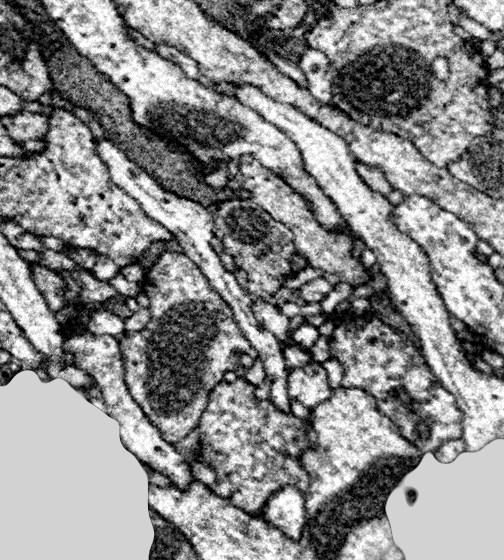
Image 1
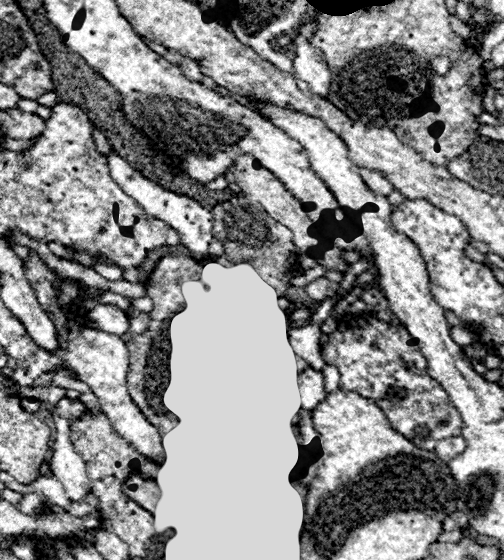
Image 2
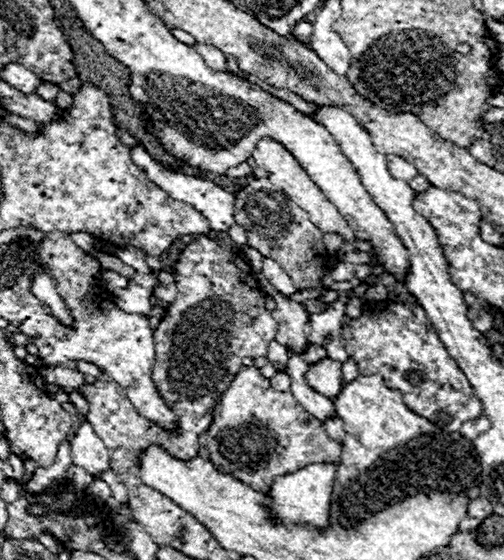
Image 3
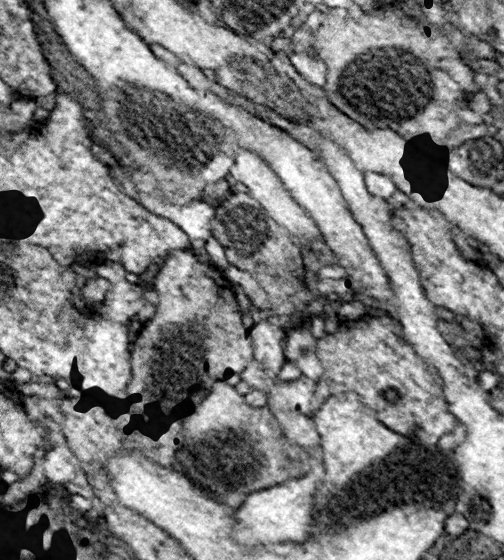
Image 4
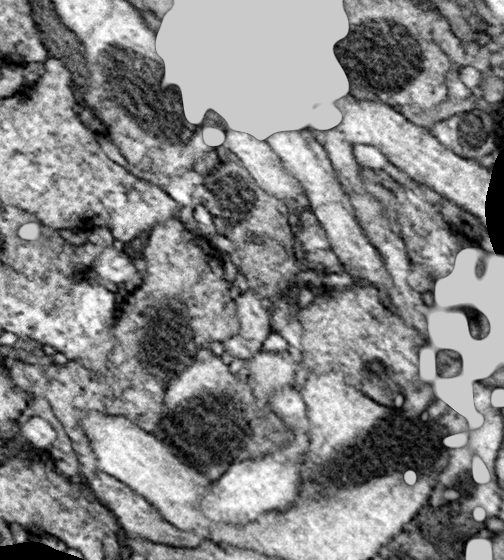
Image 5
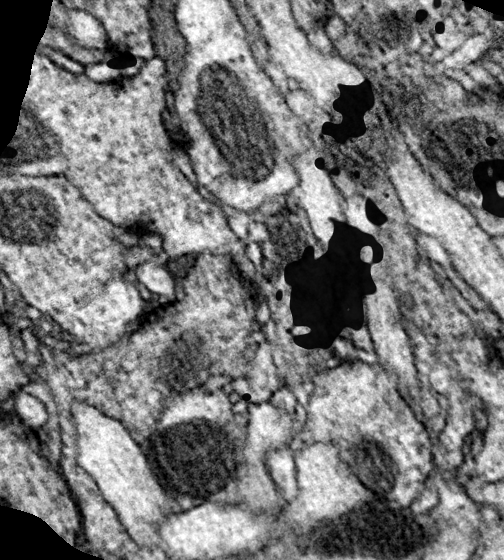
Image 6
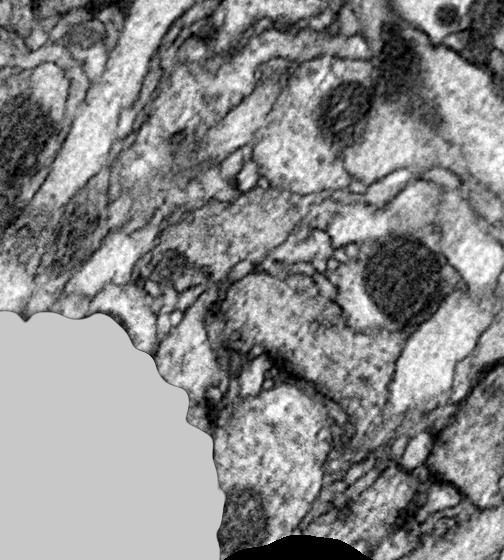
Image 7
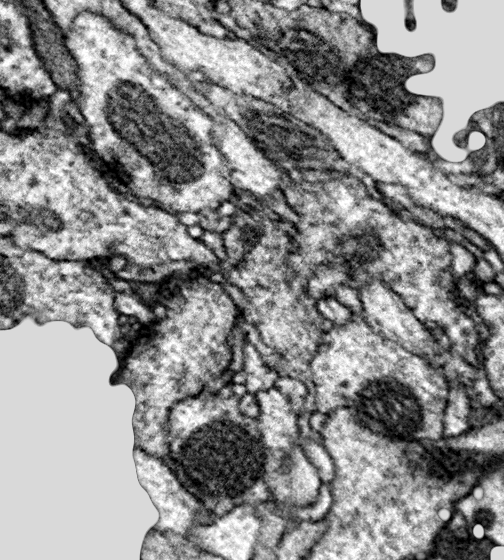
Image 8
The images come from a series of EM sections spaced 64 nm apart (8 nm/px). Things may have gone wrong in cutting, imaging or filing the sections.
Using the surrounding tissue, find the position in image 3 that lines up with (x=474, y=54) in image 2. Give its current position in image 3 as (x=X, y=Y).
(x=496, y=38)

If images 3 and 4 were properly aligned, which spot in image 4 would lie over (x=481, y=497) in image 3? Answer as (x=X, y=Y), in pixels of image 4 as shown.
(x=457, y=513)

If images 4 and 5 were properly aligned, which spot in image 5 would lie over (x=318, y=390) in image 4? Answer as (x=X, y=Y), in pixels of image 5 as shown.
(x=304, y=360)

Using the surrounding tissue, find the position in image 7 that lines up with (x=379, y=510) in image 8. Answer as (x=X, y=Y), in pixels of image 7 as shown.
(x=445, y=119)

